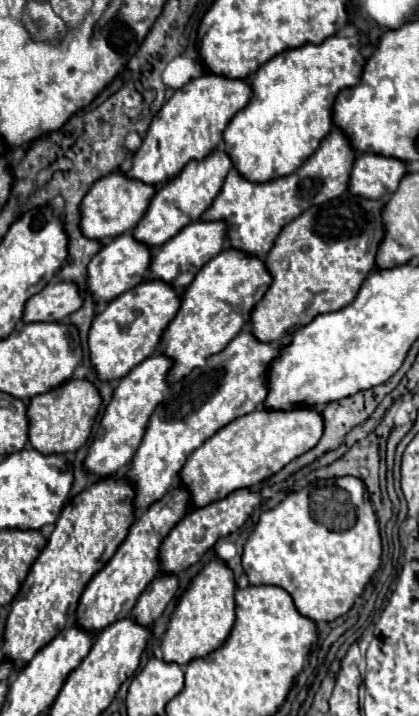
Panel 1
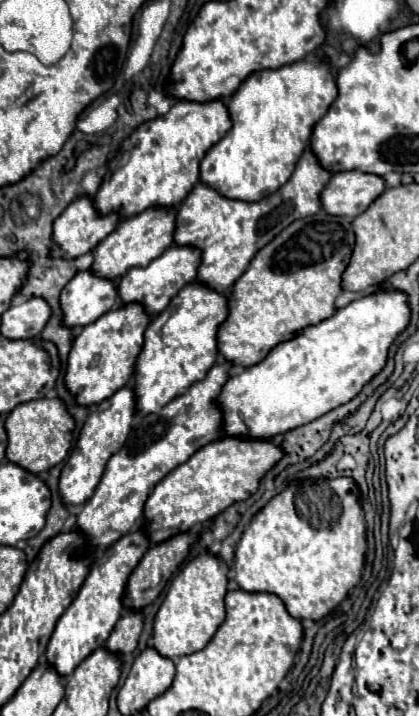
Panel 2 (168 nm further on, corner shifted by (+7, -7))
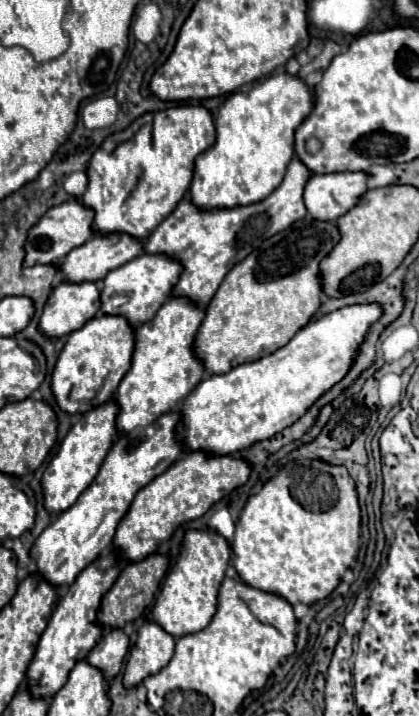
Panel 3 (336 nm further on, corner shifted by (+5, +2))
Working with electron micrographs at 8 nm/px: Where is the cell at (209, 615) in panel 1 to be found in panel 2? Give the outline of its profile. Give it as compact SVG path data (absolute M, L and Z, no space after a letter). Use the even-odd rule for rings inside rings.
M199 554L193 558L171 582L169 592L155 616L153 640L155 650L167 658L181 658L203 650L217 628L225 620L225 594L227 594L227 564L213 554Z

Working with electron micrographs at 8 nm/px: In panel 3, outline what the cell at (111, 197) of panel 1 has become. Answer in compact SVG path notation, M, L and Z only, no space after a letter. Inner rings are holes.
M69 199L63 205L51 207L31 229L25 239L25 259L23 267L31 265L55 265L59 263L69 251L83 245L91 235L91 223L93 223L93 211L83 207L77 199Z

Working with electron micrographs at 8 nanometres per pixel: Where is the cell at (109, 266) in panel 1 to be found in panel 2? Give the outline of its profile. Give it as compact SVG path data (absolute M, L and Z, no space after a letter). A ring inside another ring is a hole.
M93 270L77 272L61 292L61 308L65 326L87 326L109 312L119 298L117 284L111 278L93 274Z

